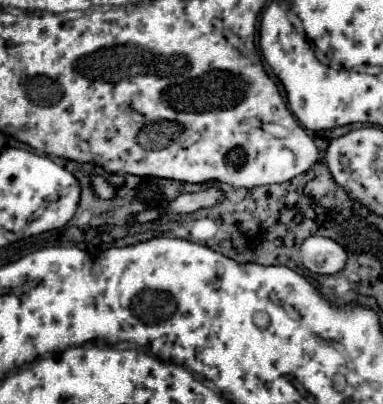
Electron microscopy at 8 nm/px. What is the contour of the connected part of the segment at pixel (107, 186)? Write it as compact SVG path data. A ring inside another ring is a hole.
M96 174L90 176L90 188L96 194L96 198L100 198L100 200L112 200L116 194L112 184L104 176L96 176Z

